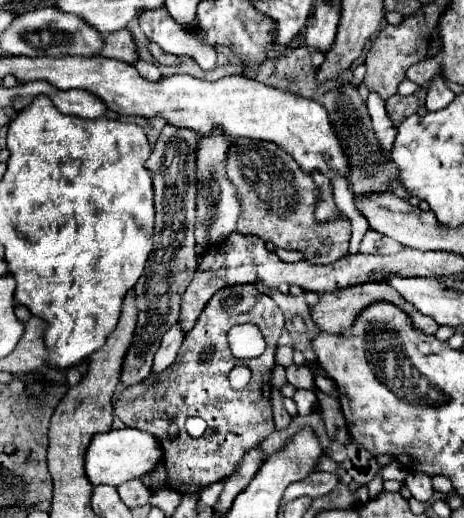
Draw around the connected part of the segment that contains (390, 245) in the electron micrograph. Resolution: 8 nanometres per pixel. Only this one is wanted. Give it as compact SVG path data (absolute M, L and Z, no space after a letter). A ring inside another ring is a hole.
M369 229L360 244L359 252L361 253L364 252L364 241L366 241L366 238L374 238L373 240L367 241L376 241L376 244L372 244L372 248L374 248L378 254L396 254L396 252L400 252L400 250L404 248L402 244L398 244L398 242L390 240L389 237Z

